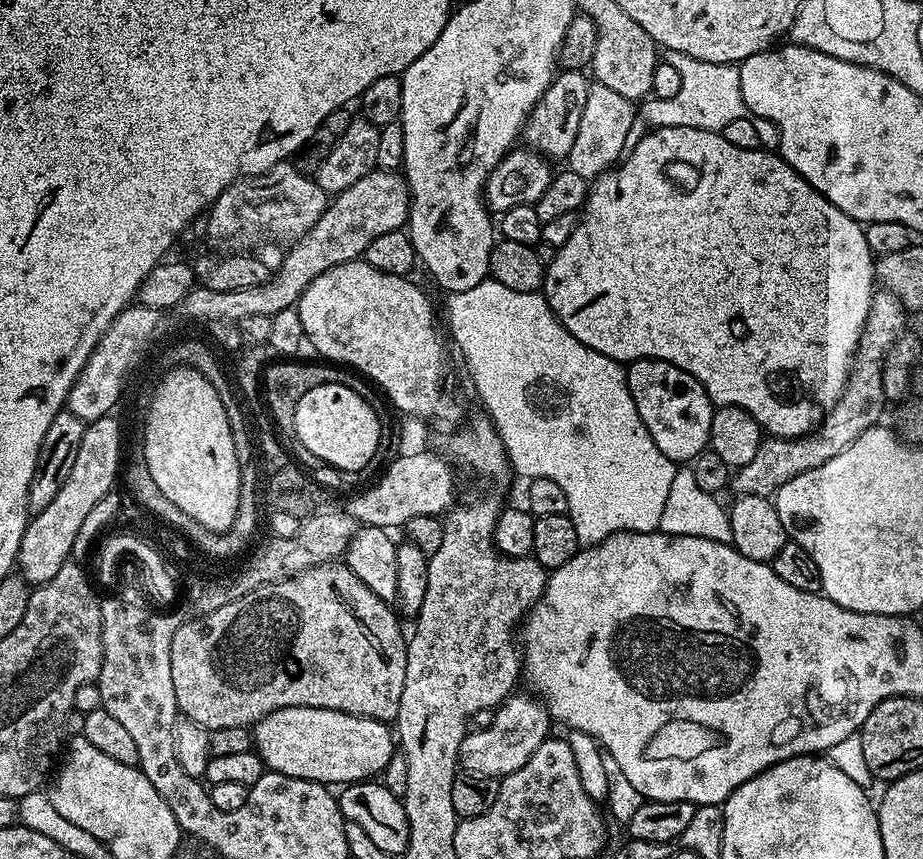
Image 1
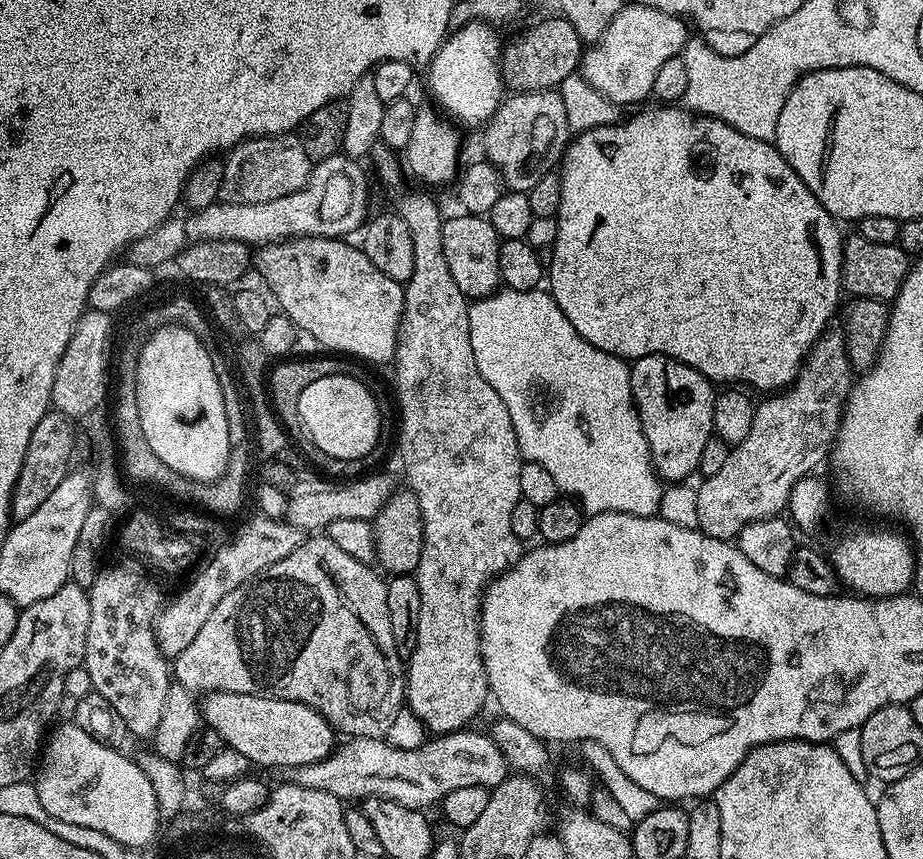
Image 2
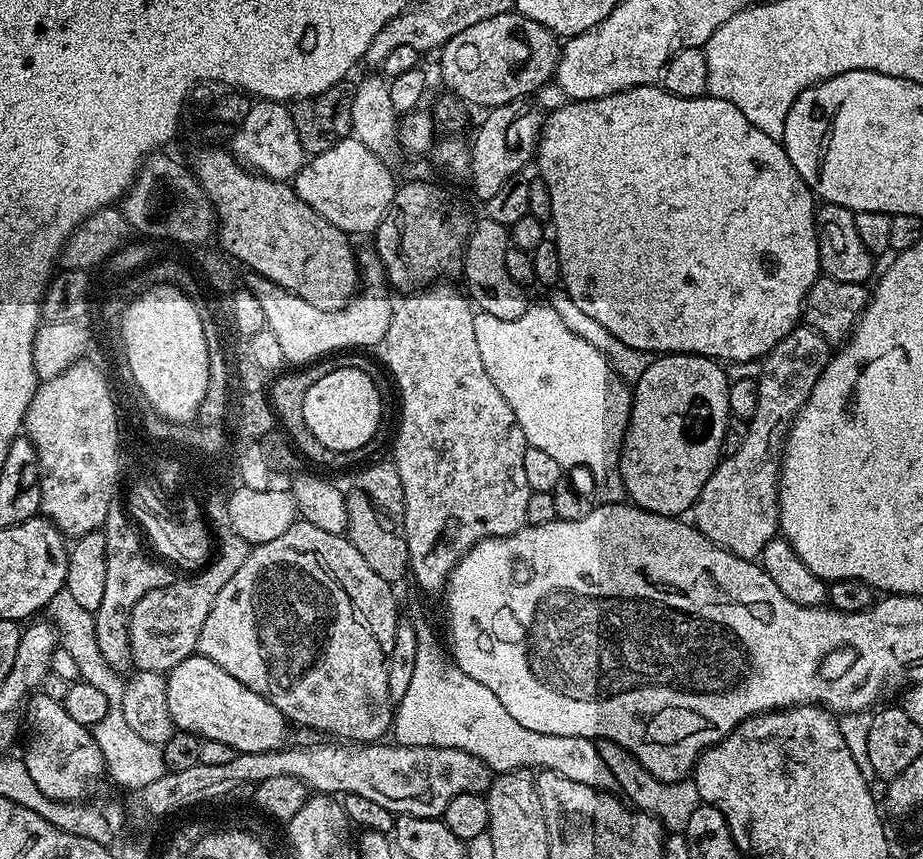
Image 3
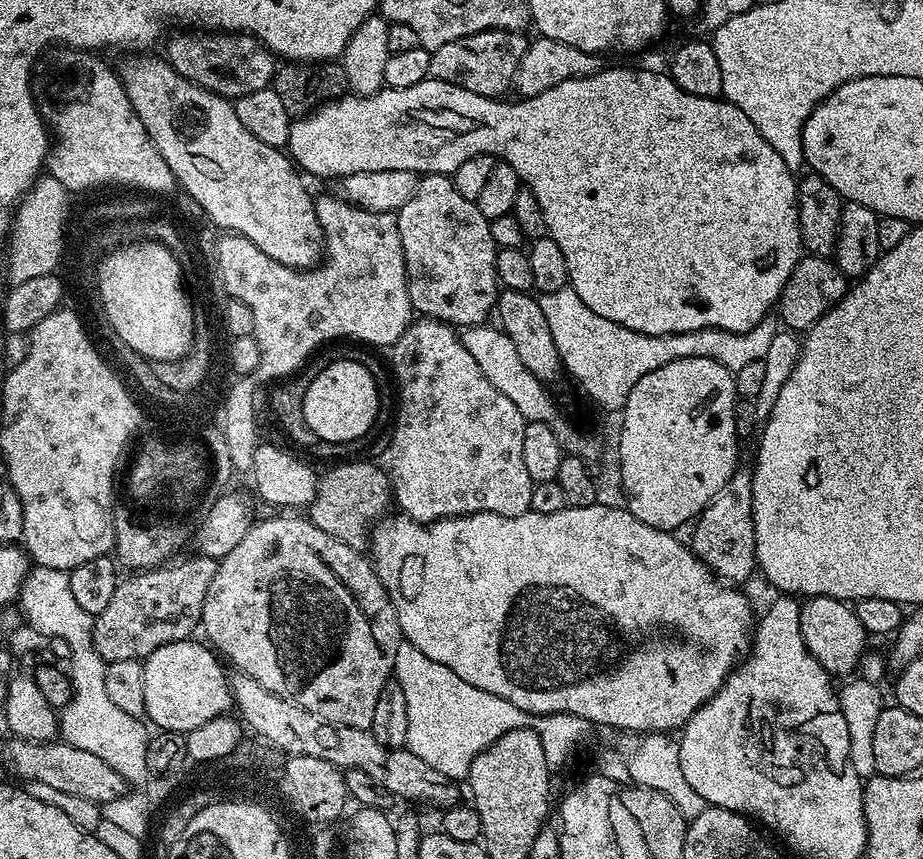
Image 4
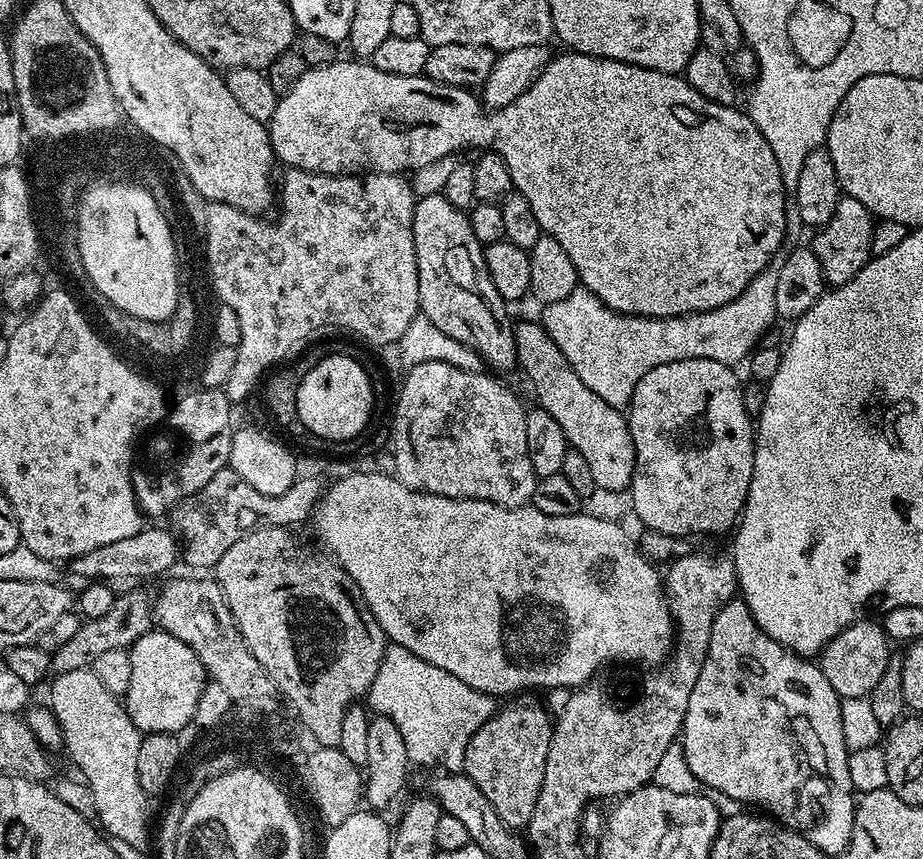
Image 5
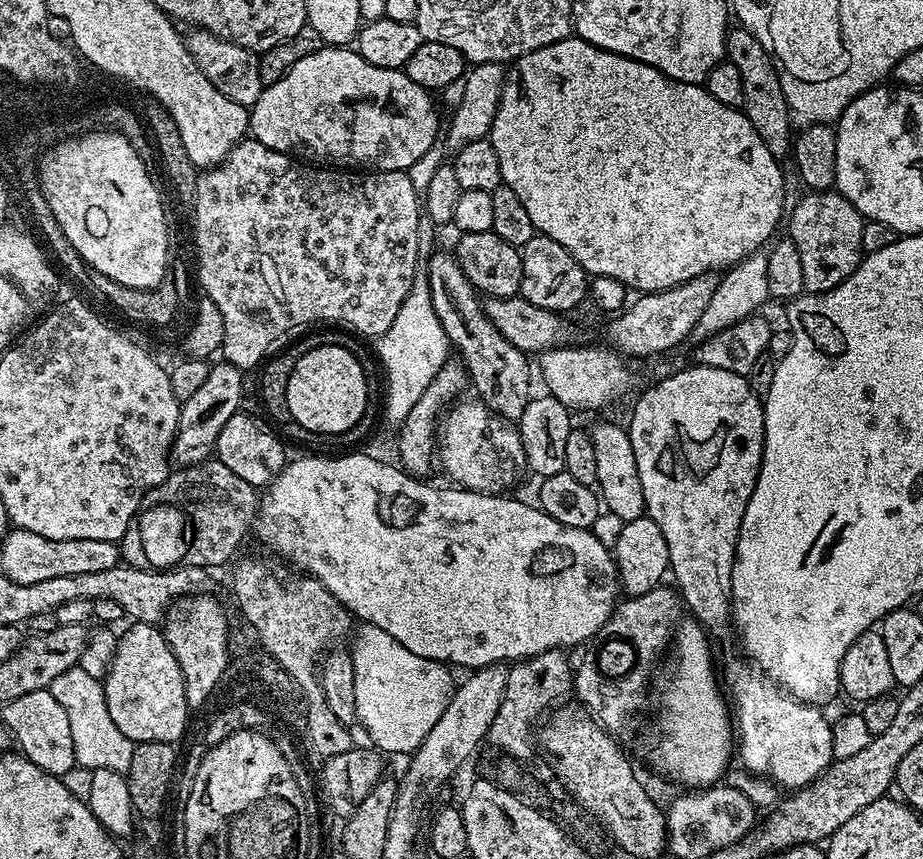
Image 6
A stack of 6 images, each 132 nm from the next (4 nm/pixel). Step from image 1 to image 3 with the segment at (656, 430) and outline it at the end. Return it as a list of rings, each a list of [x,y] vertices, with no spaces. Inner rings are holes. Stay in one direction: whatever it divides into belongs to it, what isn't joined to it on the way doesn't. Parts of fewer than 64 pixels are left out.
[[[660,354],[634,383],[632,413],[620,446],[620,473],[627,499],[659,516],[683,517],[719,466],[728,411],[727,371],[709,356]]]

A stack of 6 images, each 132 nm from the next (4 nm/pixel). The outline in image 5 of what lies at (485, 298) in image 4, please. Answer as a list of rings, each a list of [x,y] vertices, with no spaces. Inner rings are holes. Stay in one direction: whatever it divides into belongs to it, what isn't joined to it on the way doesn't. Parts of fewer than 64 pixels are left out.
[[[442,194],[421,196],[412,212],[412,233],[418,262],[418,298],[423,316],[434,322],[442,334],[475,350],[483,359],[485,356],[488,360],[511,361],[514,356],[511,335],[500,329],[491,306],[478,293],[468,288],[456,288],[456,276],[448,269],[448,260],[444,257],[455,248],[464,252],[481,251],[482,245],[476,241],[471,219]]]

